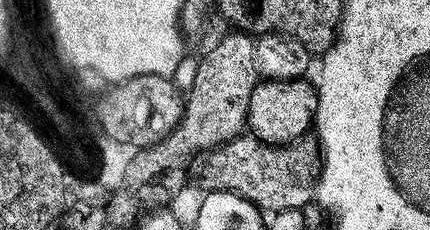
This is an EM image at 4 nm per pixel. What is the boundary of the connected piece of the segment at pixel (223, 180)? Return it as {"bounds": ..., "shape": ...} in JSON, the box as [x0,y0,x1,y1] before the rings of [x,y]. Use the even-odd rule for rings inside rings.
{"bounds":[195,133,322,213],"shape":[[[250,133],[239,135],[195,160],[201,192],[229,191],[248,199],[264,213],[300,211],[316,197],[316,181],[322,156],[317,140],[305,137],[285,147],[272,147]]]}

